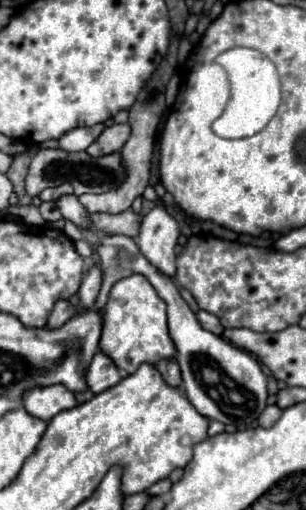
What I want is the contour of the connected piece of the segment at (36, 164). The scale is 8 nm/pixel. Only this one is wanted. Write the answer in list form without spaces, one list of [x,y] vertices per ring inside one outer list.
[[[39,148],[39,152],[33,156],[29,164],[27,178],[25,178],[25,190],[33,198],[33,196],[39,196],[45,188],[61,186],[63,182],[67,182],[67,178],[75,190],[75,196],[103,194],[107,190],[119,188],[127,180],[127,170],[123,166],[119,152],[93,158],[87,152],[65,152],[59,148]]]

